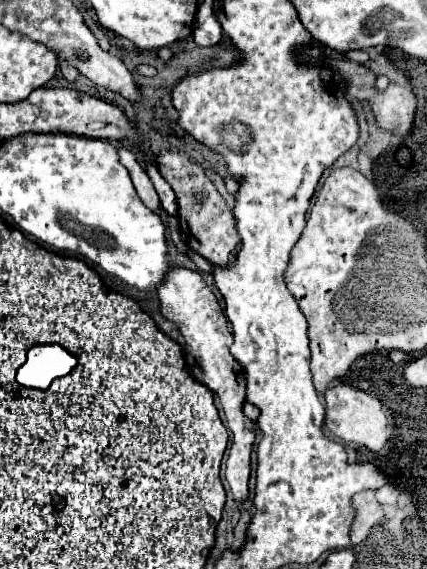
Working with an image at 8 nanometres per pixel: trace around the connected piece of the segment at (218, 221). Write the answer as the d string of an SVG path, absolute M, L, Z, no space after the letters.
M160 151L156 157L160 175L170 183L172 191L176 193L178 201L178 221L180 221L180 233L184 243L198 255L202 255L206 261L210 261L216 267L228 267L230 253L238 247L240 237L236 231L236 221L232 211L228 209L224 197L218 193L210 177L204 173L204 169L190 161L186 155L176 151Z

